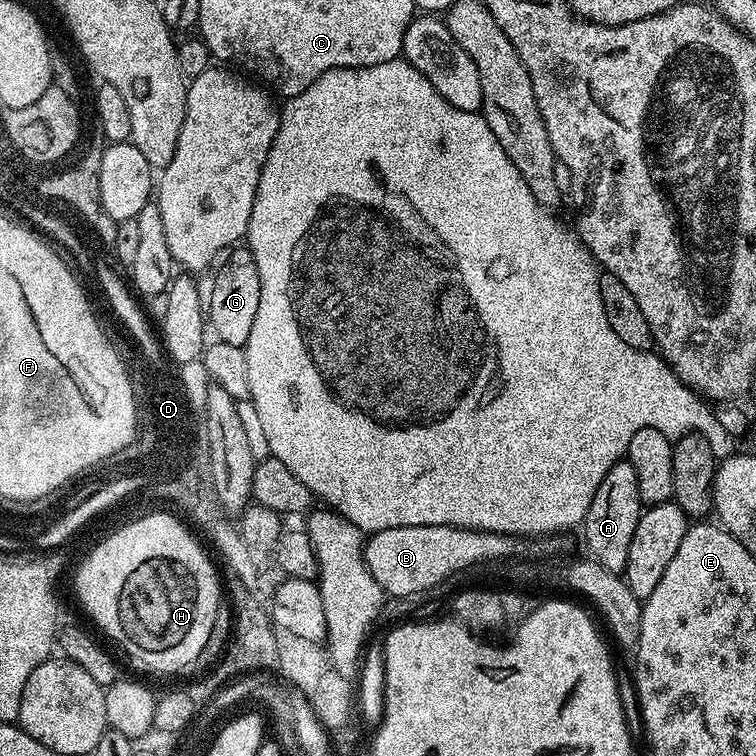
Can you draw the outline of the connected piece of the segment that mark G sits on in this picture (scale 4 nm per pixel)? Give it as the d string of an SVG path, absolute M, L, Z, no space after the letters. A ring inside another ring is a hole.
M247 246L233 247L219 261L216 272L210 308L206 312L207 325L217 341L243 348L250 338L254 318L258 315L258 294L262 294L262 282L258 278L258 265L254 262L254 254Z

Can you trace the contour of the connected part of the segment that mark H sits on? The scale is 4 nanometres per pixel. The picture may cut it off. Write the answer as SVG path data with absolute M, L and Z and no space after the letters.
M152 512L149 516L140 516L129 524L121 526L117 532L112 532L101 544L96 544L88 552L88 557L80 564L76 572L76 596L80 599L82 607L88 611L88 616L113 640L116 644L124 647L128 656L133 656L140 664L153 668L156 672L180 672L187 669L198 658L202 646L206 646L206 638L210 638L210 630L214 630L214 618L218 614L218 606L222 602L220 596L220 580L216 577L216 568L212 565L210 557L204 553L204 548L171 516L168 512Z

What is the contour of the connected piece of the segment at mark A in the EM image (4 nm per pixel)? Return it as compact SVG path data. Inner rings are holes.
M625 458L606 470L606 478L598 482L598 490L594 490L590 510L586 510L582 531L584 544L588 547L587 555L608 571L623 573L626 558L630 558L630 541L634 538L634 530L638 530L641 511L638 476L634 474L632 463Z

